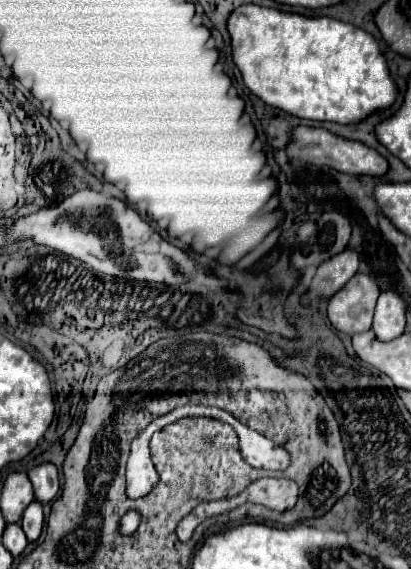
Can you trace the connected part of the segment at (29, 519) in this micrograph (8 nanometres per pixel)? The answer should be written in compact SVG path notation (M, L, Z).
M33 501L25 513L23 513L23 519L21 519L21 527L27 535L29 541L37 541L39 535L41 535L41 529L43 529L43 509L37 501Z

